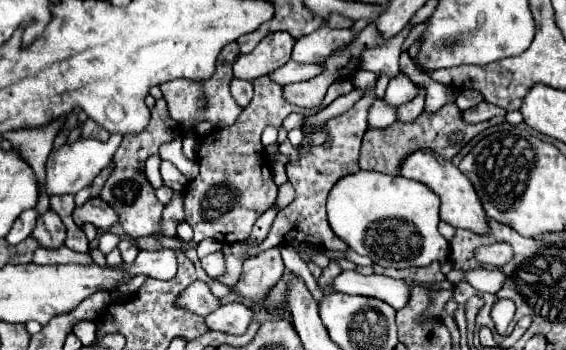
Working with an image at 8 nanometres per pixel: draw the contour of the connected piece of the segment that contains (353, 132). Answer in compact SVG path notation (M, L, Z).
M359 70L353 78L355 86L361 86L361 100L351 108L347 110L345 114L337 116L337 118L331 118L325 126L329 128L329 138L333 140L333 146L331 148L325 148L323 144L321 146L311 146L309 144L309 134L311 130L305 130L303 134L303 150L301 150L301 160L299 162L289 162L286 165L286 174L297 192L295 200L285 206L283 210L279 210L267 238L263 242L251 242L251 240L245 240L245 242L237 242L237 244L225 244L223 246L223 252L225 252L225 258L227 258L227 274L221 278L223 284L227 286L233 286L239 276L241 276L241 270L243 270L243 262L249 258L249 256L257 256L259 252L263 250L269 250L269 248L275 248L277 244L281 242L287 242L287 240L299 240L303 244L309 244L309 246L317 246L321 250L337 250L337 252L347 252L349 248L345 246L345 242L341 242L335 234L331 234L331 226L327 222L327 212L325 212L325 200L327 200L327 194L331 190L331 186L341 178L341 176L347 176L347 174L353 174L359 170L359 150L361 150L361 138L367 130L367 114L369 114L369 108L371 104L377 100L375 96L375 82L377 82L377 74L371 72L371 70Z

